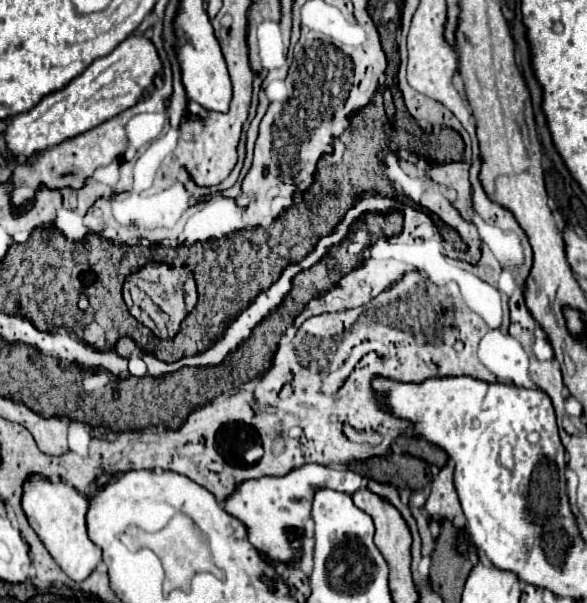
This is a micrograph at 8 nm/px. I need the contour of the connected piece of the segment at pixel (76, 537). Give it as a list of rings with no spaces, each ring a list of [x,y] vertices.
[[[31,473],[23,481],[21,507],[27,515],[29,525],[35,529],[35,533],[39,535],[51,557],[57,561],[57,565],[73,581],[87,579],[101,561],[101,549],[87,537],[85,527],[87,499],[67,481],[51,481],[41,473]]]

